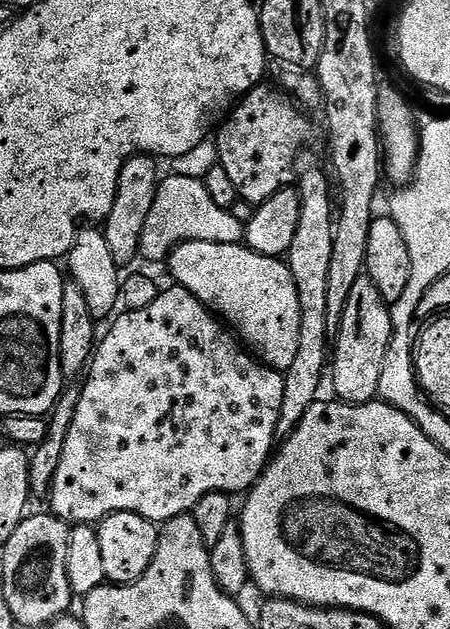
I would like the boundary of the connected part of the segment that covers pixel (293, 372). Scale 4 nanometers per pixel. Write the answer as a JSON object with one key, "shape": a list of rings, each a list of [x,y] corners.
{"shape":[[[311,168],[297,180],[297,191],[301,204],[301,218],[297,222],[297,234],[293,234],[293,246],[286,253],[295,285],[297,298],[301,302],[301,334],[297,338],[297,354],[293,366],[289,366],[284,375],[285,398],[281,398],[281,414],[277,418],[276,437],[286,438],[294,432],[295,427],[305,418],[309,406],[320,399],[319,387],[325,384],[325,369],[329,364],[329,337],[327,334],[327,279],[329,262],[333,259],[333,184],[323,172]]]}

